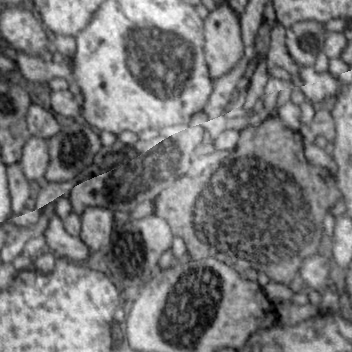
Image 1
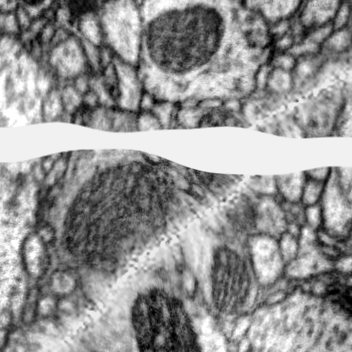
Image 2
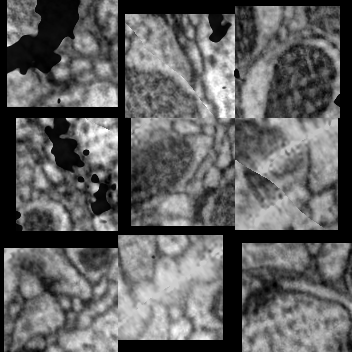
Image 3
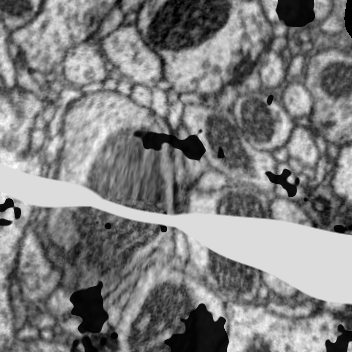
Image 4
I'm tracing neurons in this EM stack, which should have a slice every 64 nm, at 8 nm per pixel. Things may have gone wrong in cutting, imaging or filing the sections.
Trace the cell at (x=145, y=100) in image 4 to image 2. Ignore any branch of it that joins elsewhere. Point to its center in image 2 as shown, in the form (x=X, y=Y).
(x=129, y=91)

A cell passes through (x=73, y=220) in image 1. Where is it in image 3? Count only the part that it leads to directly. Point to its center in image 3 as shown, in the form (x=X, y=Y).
(x=180, y=330)

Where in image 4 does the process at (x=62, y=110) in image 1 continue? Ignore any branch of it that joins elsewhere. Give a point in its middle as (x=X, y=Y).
(x=270, y=69)

